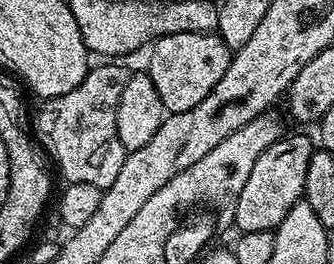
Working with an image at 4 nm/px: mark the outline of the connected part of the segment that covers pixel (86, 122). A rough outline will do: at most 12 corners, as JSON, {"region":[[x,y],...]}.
{"region":[[98,63],[34,113],[69,183],[106,189],[127,149],[116,107],[128,69]]}

